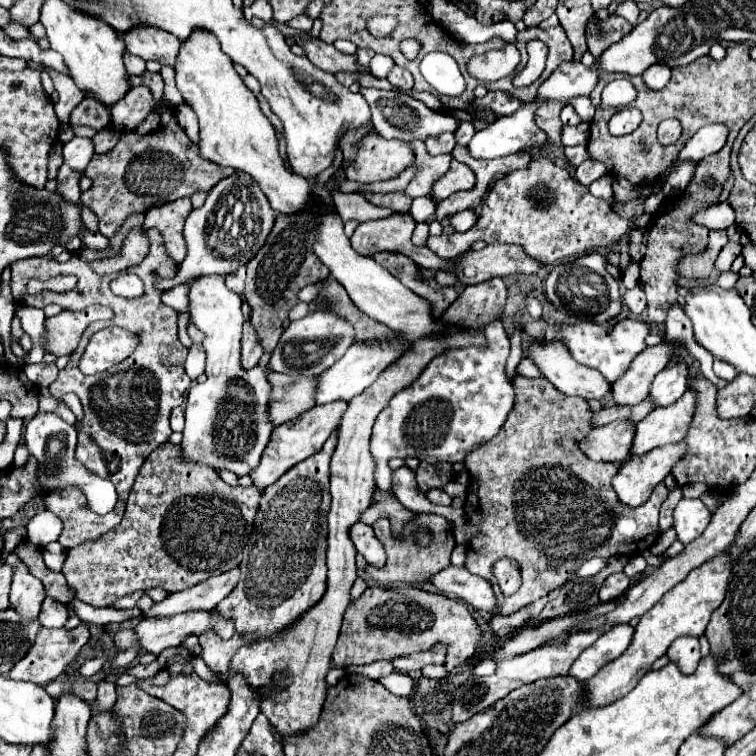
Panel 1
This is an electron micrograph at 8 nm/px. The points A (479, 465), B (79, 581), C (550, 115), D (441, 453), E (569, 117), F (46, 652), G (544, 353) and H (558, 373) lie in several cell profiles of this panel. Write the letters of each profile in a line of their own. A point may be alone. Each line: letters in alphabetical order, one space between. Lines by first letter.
A
B
C
D
E
F
G H

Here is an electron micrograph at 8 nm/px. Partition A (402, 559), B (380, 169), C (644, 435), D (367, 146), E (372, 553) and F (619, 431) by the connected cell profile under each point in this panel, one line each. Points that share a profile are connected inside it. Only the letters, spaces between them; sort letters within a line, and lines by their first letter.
A
B D
C
E
F

